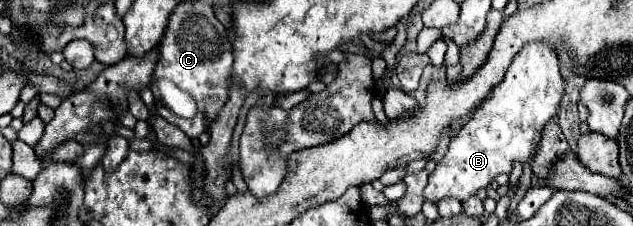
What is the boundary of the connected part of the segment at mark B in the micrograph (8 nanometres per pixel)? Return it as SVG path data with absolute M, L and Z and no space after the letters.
M541 43L527 45L513 63L509 65L503 81L491 91L491 95L475 109L473 117L461 127L461 131L451 139L451 145L443 157L443 161L435 167L435 171L429 175L429 183L425 187L425 199L439 203L443 197L455 197L455 199L467 199L475 195L479 189L487 187L499 173L511 173L513 163L519 161L521 165L529 163L531 157L537 151L537 145L541 141L541 133L545 125L559 115L559 105L565 95L565 81L559 73L559 61L553 49Z

